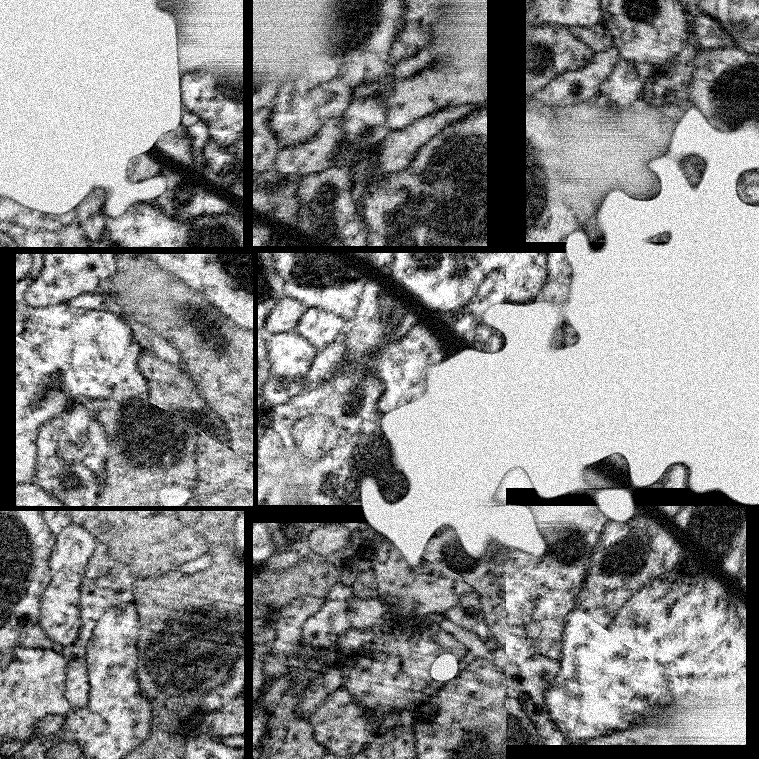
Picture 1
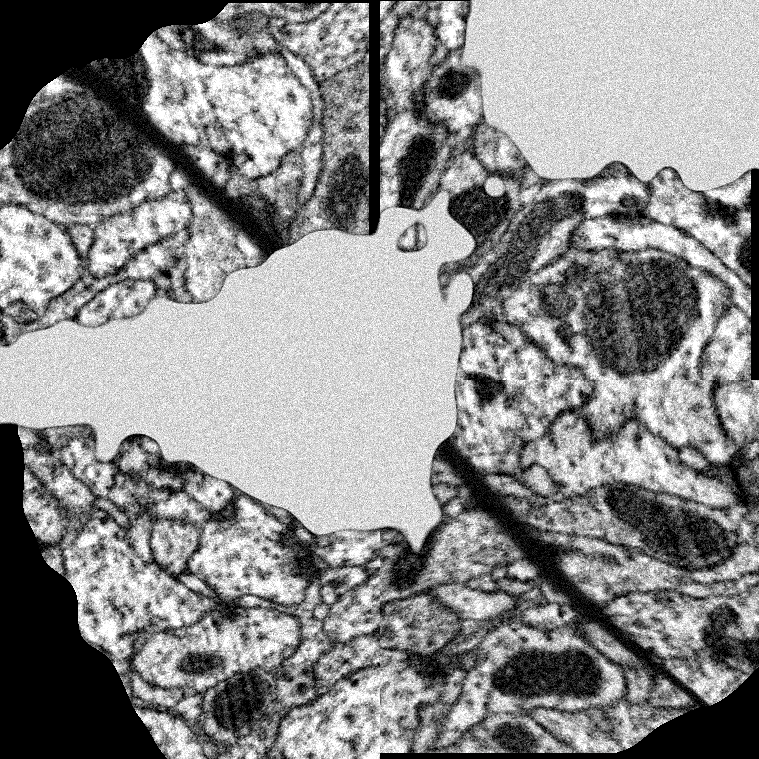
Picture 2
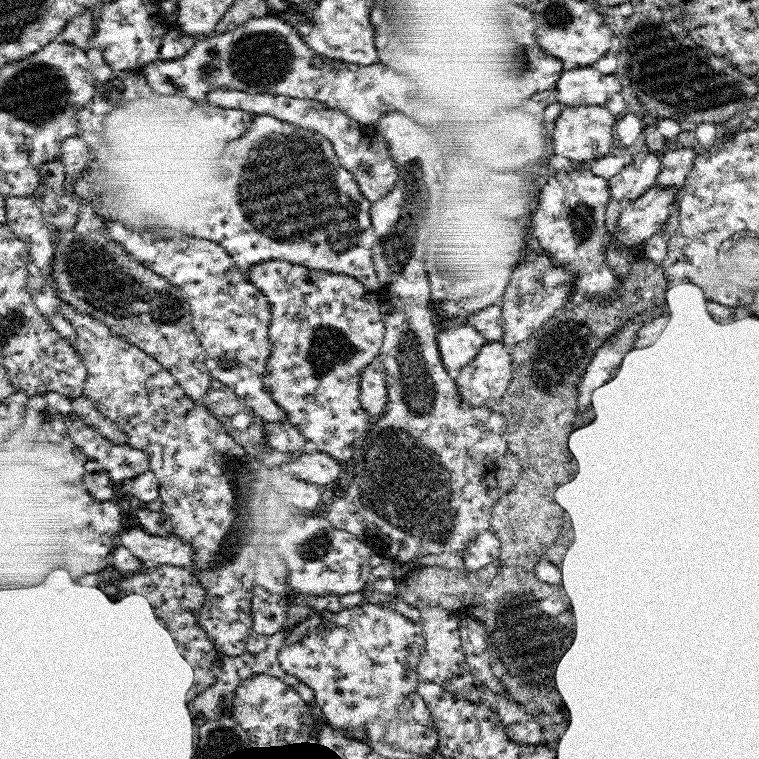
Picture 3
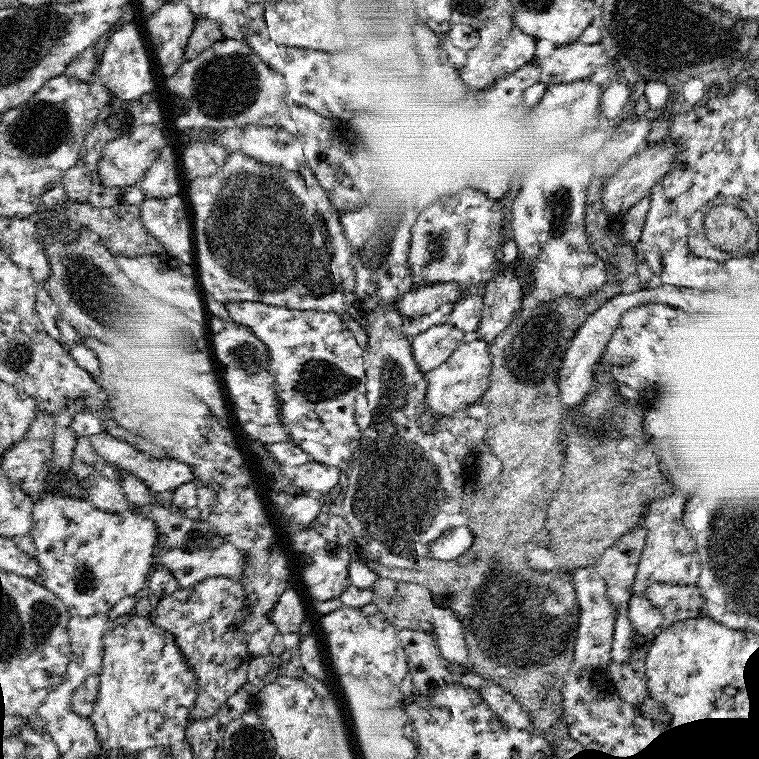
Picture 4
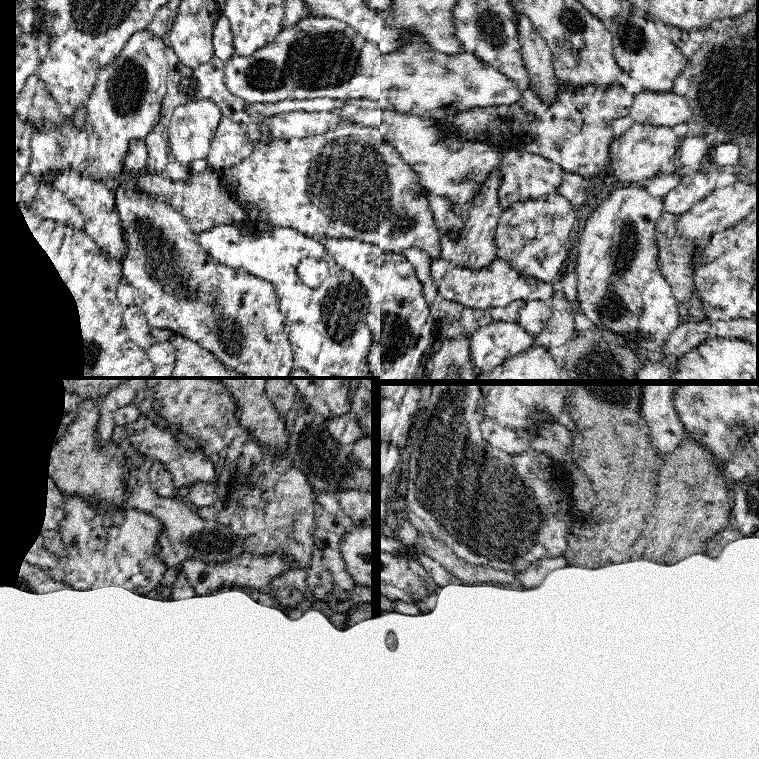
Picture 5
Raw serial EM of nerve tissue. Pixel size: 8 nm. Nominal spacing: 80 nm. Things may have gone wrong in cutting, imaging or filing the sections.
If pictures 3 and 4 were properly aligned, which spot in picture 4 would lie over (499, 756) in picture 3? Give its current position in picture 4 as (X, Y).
(484, 745)

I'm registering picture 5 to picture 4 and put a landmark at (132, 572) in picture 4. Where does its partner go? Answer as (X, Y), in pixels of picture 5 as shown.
(153, 569)

